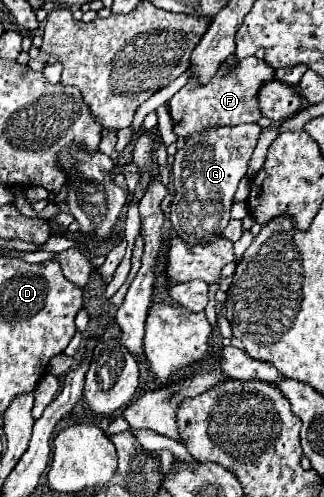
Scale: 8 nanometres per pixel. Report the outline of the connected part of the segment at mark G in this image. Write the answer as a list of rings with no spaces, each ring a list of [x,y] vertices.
[[[239,124],[239,126],[219,126],[219,128],[211,128],[203,134],[195,134],[191,136],[185,146],[181,150],[177,150],[175,154],[175,162],[171,166],[171,184],[175,190],[173,202],[171,202],[171,224],[173,230],[177,232],[177,236],[191,244],[209,244],[217,238],[217,232],[223,232],[225,226],[231,220],[231,204],[233,204],[233,196],[237,192],[237,184],[239,180],[247,174],[247,164],[249,158],[253,154],[253,148],[257,144],[257,138],[261,134],[259,124]]]

